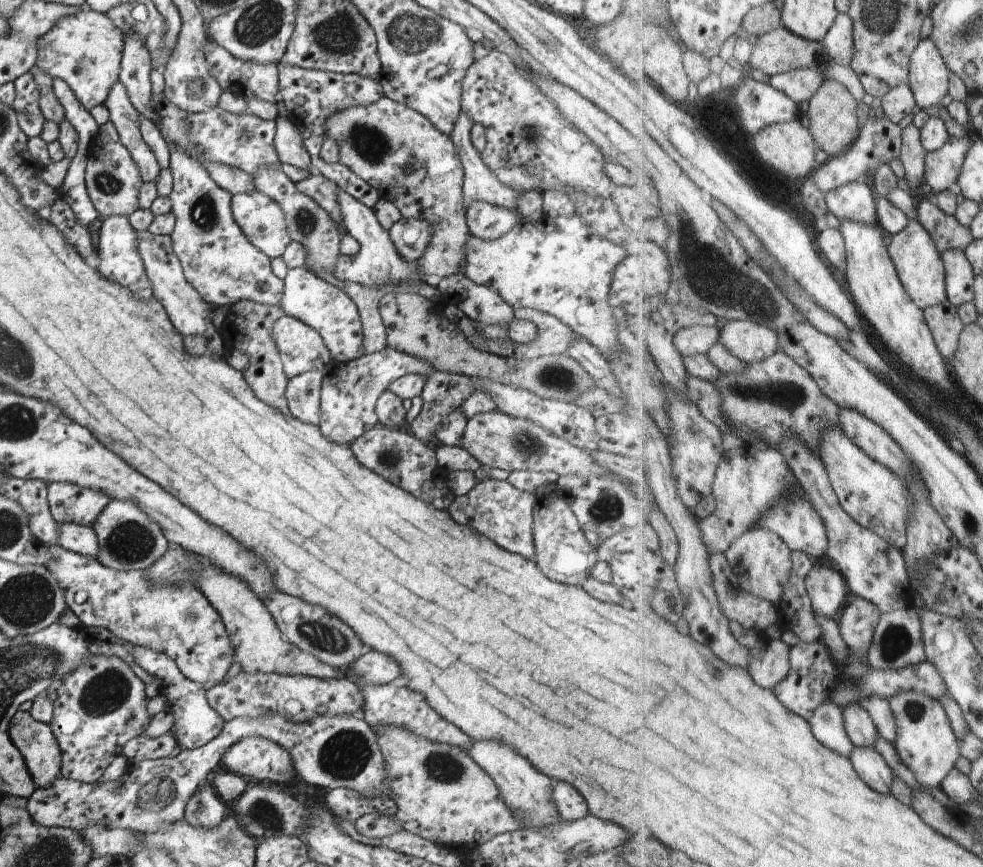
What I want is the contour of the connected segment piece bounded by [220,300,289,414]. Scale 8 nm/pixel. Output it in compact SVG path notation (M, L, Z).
M240 301L228 310L220 328L225 346L228 350L240 349L249 358L249 368L242 372L245 382L250 385L256 396L288 414L288 403L285 390L288 376L283 371L281 354L273 337L276 321L285 312L280 304L265 305L256 301Z

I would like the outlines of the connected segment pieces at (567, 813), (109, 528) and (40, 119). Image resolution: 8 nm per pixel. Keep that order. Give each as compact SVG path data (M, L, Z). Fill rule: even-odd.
M554 782L553 801L564 821L577 821L590 814L586 799L570 784Z
M114 499L95 518L92 528L98 539L96 560L105 567L117 571L137 571L147 569L160 560L170 547L162 529L132 501Z
M30 73L20 75L13 83L16 96L11 107L16 111L18 124L28 138L38 137L46 119L39 107L38 85Z

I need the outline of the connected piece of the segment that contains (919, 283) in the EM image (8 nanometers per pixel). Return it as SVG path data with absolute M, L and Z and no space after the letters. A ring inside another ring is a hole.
M914 220L904 232L893 237L889 249L898 265L906 288L910 291L916 304L928 310L930 307L950 300L944 254L939 249L935 238L922 223Z

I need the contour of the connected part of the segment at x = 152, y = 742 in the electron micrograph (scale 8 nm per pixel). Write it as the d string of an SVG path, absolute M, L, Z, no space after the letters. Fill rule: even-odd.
M168 731L156 738L152 738L144 733L125 744L122 755L133 764L142 762L144 759L170 757L176 748L182 750L172 731Z

